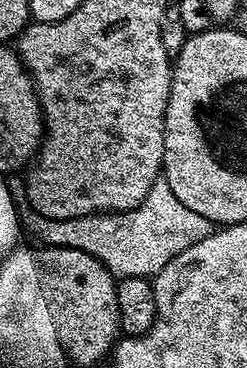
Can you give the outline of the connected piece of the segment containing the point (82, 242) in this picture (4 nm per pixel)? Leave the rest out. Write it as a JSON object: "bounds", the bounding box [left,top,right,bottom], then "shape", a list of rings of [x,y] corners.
{"bounds":[18,177,214,280],"shape":[[[163,177],[154,181],[150,193],[146,193],[144,200],[132,211],[52,219],[49,215],[39,215],[30,205],[24,205],[19,208],[18,218],[21,228],[25,232],[33,231],[41,244],[69,247],[93,255],[117,280],[155,277],[163,267],[170,265],[174,256],[199,243],[214,230],[214,225],[206,217],[186,209],[186,205],[174,197],[174,189],[170,189]]]}

